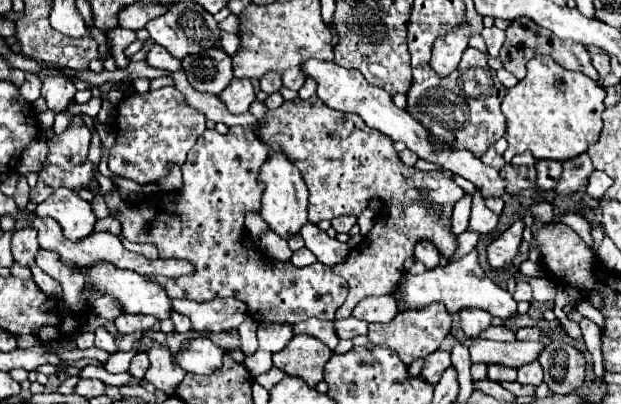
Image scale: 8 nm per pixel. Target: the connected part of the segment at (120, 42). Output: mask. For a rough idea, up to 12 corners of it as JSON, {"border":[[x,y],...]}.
{"border":[[108,31],[118,67],[126,67],[124,49],[136,41],[134,31]]}

